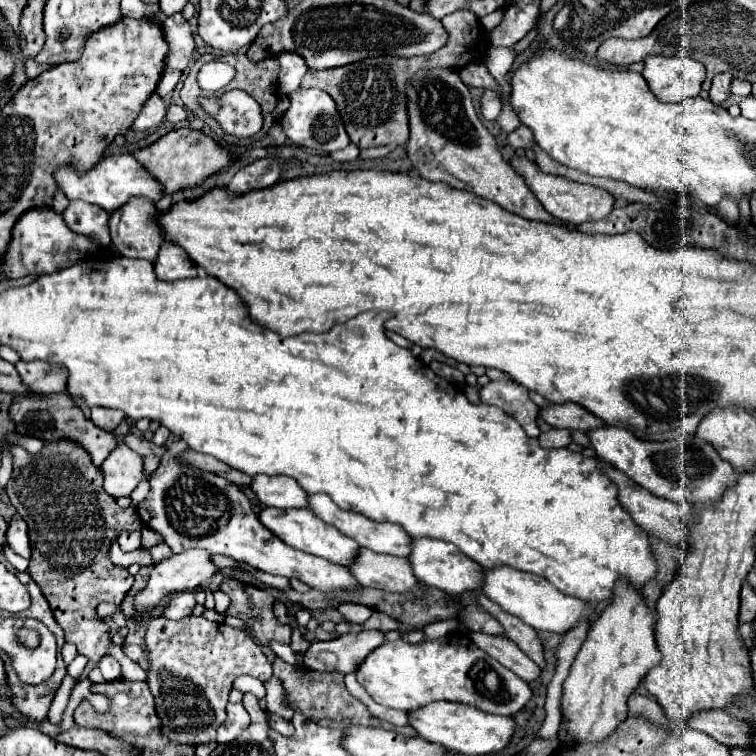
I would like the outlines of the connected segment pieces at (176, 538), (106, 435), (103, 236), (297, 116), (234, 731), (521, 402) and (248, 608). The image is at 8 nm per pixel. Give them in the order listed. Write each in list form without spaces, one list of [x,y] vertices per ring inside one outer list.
[[[181,440],[167,444],[167,452],[159,468],[149,474],[149,496],[137,506],[143,524],[159,532],[173,554],[189,548],[203,548],[211,554],[223,554],[237,562],[245,562],[267,574],[299,578],[321,592],[357,592],[361,588],[359,582],[339,564],[297,552],[277,540],[277,536],[269,534],[269,530],[261,526],[257,512],[251,508],[249,498],[233,482],[211,472],[181,466],[177,456],[183,450],[187,450],[187,444]]]
[[[59,392],[59,394],[25,394],[25,396],[15,396],[9,414],[17,426],[17,432],[21,436],[33,436],[43,442],[57,442],[57,440],[71,440],[85,448],[85,452],[91,456],[95,466],[101,466],[103,460],[109,456],[109,452],[115,448],[115,438],[111,432],[105,432],[97,428],[89,418],[85,418],[83,410],[73,404],[69,394]]]
[[[81,200],[69,202],[69,206],[63,212],[65,224],[79,234],[95,236],[95,240],[101,240],[101,244],[111,244],[109,238],[109,214],[103,208],[97,208],[93,204],[85,204]]]
[[[301,88],[299,92],[295,92],[293,96],[289,96],[289,110],[283,114],[285,122],[283,122],[283,130],[285,134],[297,144],[297,146],[305,146],[311,150],[321,150],[321,152],[335,152],[335,150],[343,150],[351,144],[343,120],[335,108],[335,102],[329,94],[325,94],[323,90],[317,88]]]
[[[227,704],[227,720],[217,730],[217,742],[227,744],[233,742],[241,732],[249,726],[249,714],[243,708],[243,704]]]
[[[493,380],[487,386],[483,386],[479,394],[485,404],[493,404],[509,416],[513,416],[523,426],[527,436],[539,436],[537,406],[531,402],[527,390],[521,384],[513,380]]]
[[[235,578],[223,580],[219,590],[231,596],[227,614],[243,618],[249,634],[253,634],[261,646],[269,648],[269,642],[273,640],[287,646],[291,644],[291,626],[281,624],[273,614],[273,596],[269,592],[247,586]]]

